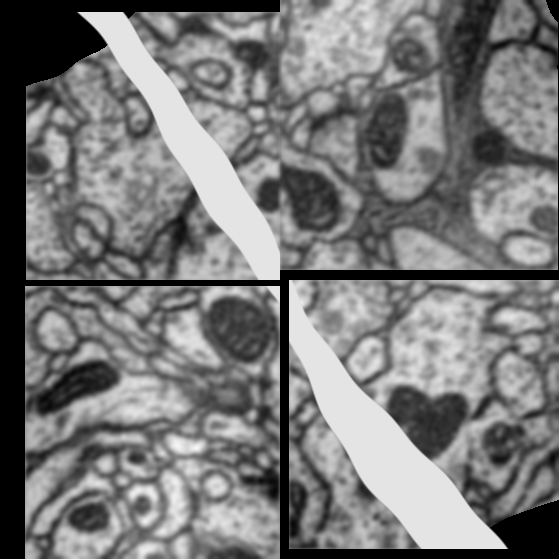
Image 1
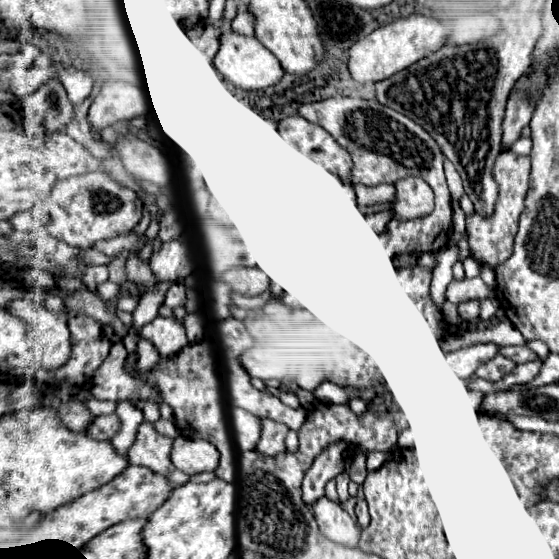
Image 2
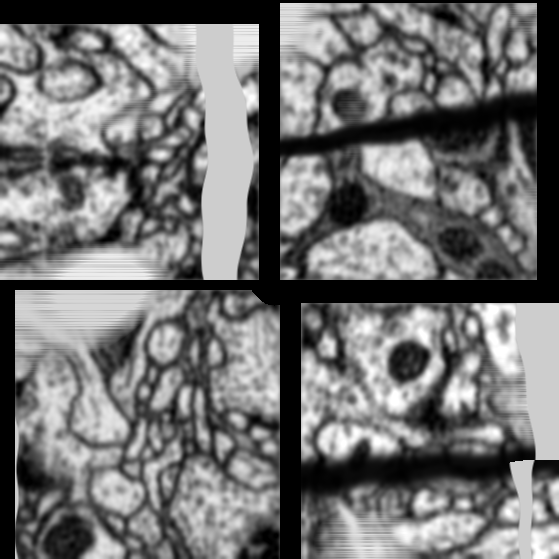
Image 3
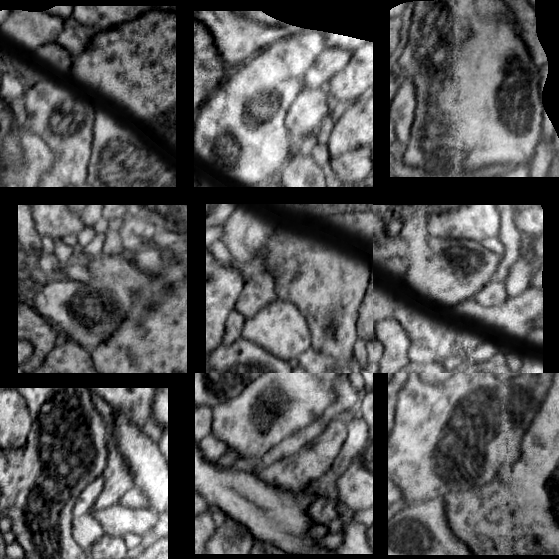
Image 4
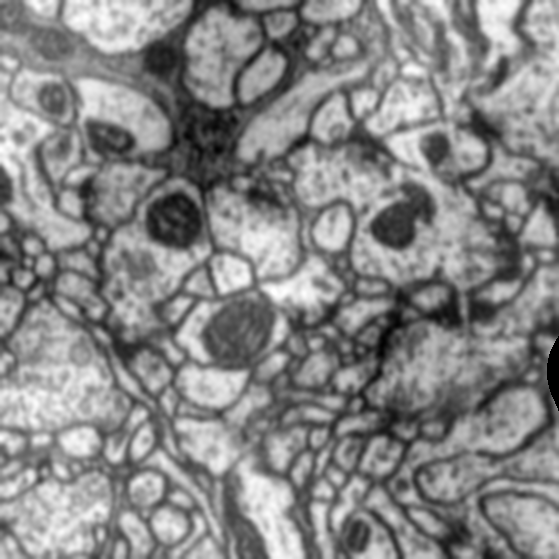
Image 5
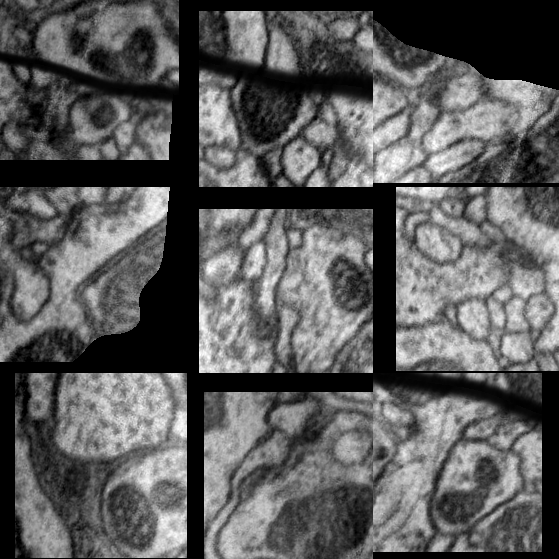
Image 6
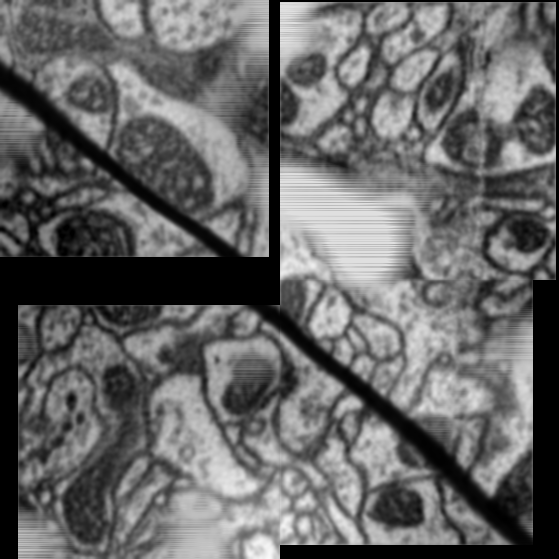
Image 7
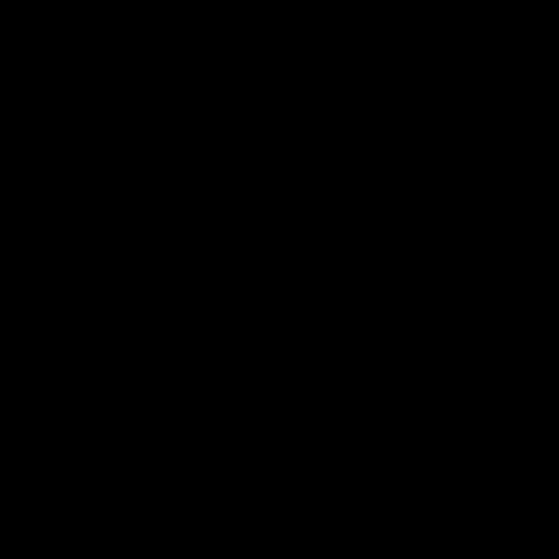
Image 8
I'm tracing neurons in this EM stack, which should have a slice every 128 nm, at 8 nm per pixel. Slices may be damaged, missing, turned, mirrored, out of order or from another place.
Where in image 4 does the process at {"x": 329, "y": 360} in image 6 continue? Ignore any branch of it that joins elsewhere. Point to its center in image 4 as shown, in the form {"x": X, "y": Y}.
{"x": 60, "y": 109}

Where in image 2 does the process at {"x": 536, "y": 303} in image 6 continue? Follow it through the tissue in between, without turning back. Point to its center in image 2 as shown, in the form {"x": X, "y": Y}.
{"x": 106, "y": 426}

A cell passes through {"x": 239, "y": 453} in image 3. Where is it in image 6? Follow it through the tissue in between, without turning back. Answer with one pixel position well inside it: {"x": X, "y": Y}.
{"x": 442, "y": 247}

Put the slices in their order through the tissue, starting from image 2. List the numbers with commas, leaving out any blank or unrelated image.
2, 3, 5, 1, 4, 7, 6

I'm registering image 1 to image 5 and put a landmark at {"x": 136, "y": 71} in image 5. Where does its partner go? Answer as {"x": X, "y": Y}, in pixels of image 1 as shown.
{"x": 465, "y": 124}

